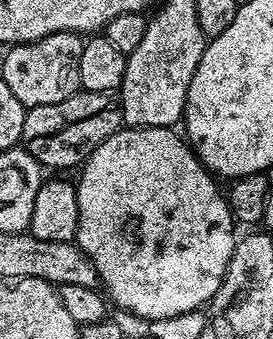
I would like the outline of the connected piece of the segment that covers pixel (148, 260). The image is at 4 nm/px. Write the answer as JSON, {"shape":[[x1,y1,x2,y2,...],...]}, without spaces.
{"shape":[[123,126,111,138,103,143,87,157,80,165,81,177,76,177,77,197,79,198,79,226,77,227,76,244,91,258,97,271,97,278,104,295,114,305,118,304,125,312,133,316,142,316,145,322,152,322,159,318,175,318,179,314,196,312,204,309,212,301,214,294,219,290,223,278,227,274,227,266,231,262,235,235,235,221,229,202,224,191,217,189,218,181,214,179,208,168,198,160,192,148,180,135,176,136,173,128,131,128]]}

